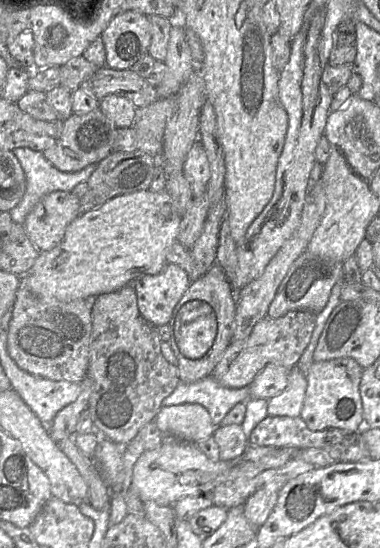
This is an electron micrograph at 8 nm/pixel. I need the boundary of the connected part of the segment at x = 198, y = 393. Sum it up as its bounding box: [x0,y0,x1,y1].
[162,376,251,430]

